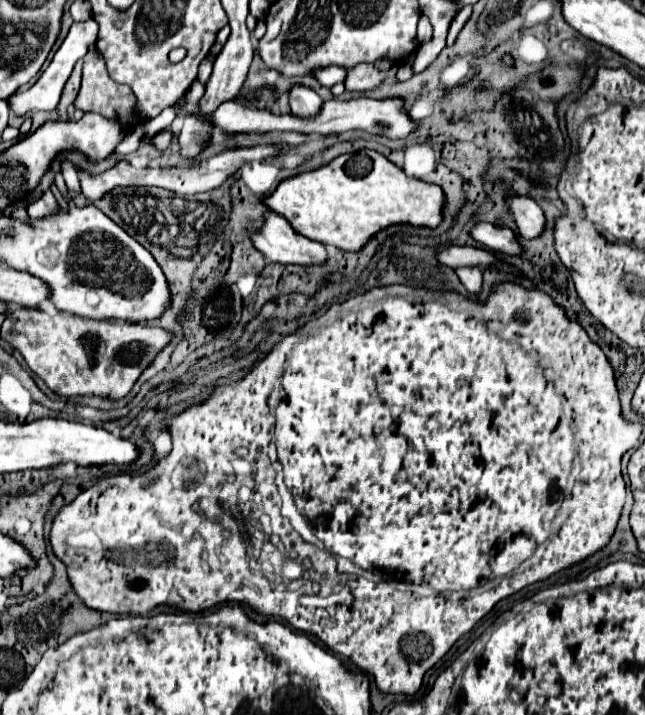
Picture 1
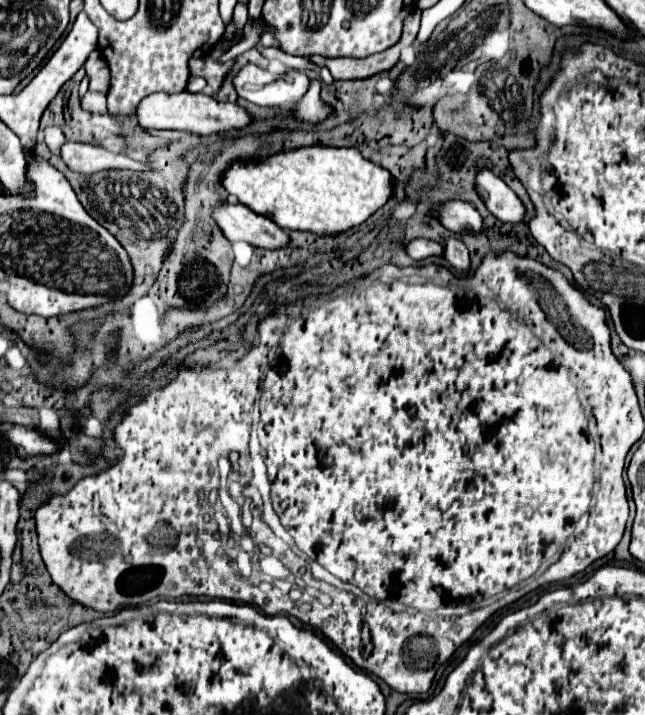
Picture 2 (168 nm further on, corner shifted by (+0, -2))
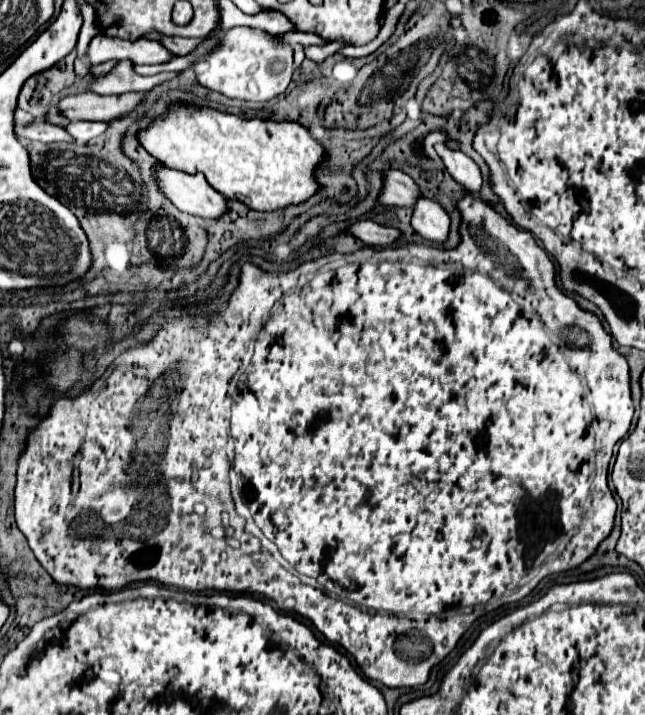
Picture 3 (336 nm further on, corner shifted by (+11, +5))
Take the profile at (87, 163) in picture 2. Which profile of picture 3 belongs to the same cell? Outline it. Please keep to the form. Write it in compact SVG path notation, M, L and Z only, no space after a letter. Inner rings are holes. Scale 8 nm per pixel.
M49 122L45 124L29 124L25 128L19 128L17 126L17 134L19 136L25 136L29 140L37 140L37 142L43 142L43 144L51 144L51 142L69 142L69 144L79 144L75 138L71 138L63 128L59 126L53 126Z

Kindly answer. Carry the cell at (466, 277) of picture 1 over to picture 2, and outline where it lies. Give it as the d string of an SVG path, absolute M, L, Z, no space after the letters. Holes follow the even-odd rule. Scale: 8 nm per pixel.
M446 237L444 241L442 241L442 247L444 247L444 259L452 265L452 267L456 267L458 271L468 271L470 269L470 259L468 259L468 249L466 249L466 245L464 245L464 241L462 239L458 239L458 237Z

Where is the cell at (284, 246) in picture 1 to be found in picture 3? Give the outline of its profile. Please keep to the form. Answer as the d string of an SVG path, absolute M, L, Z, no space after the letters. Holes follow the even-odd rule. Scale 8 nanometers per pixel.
M161 168L157 170L157 178L163 194L181 212L205 220L219 220L231 210L227 198L217 194L217 190L205 182L203 174L185 174L181 170Z

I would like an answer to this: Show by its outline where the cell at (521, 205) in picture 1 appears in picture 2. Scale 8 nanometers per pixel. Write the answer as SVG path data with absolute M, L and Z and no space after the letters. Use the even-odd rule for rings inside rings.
M490 169L476 171L476 191L484 201L486 209L498 217L502 223L518 223L522 221L526 209L516 197L516 193Z

